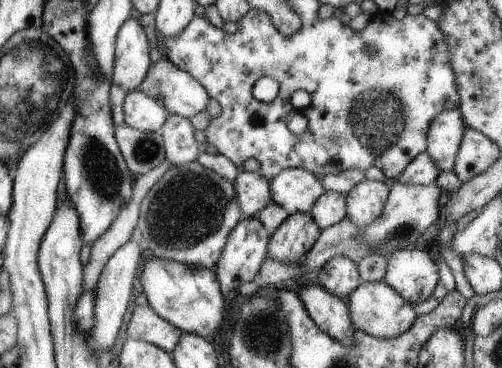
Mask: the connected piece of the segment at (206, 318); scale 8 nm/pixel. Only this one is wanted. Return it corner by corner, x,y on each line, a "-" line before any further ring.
147,255
142,266
140,275
142,292
148,299
148,305
157,312
157,315
182,332
199,334
207,339
210,339
209,335
218,331
223,321
225,303
215,270
196,268
151,255

